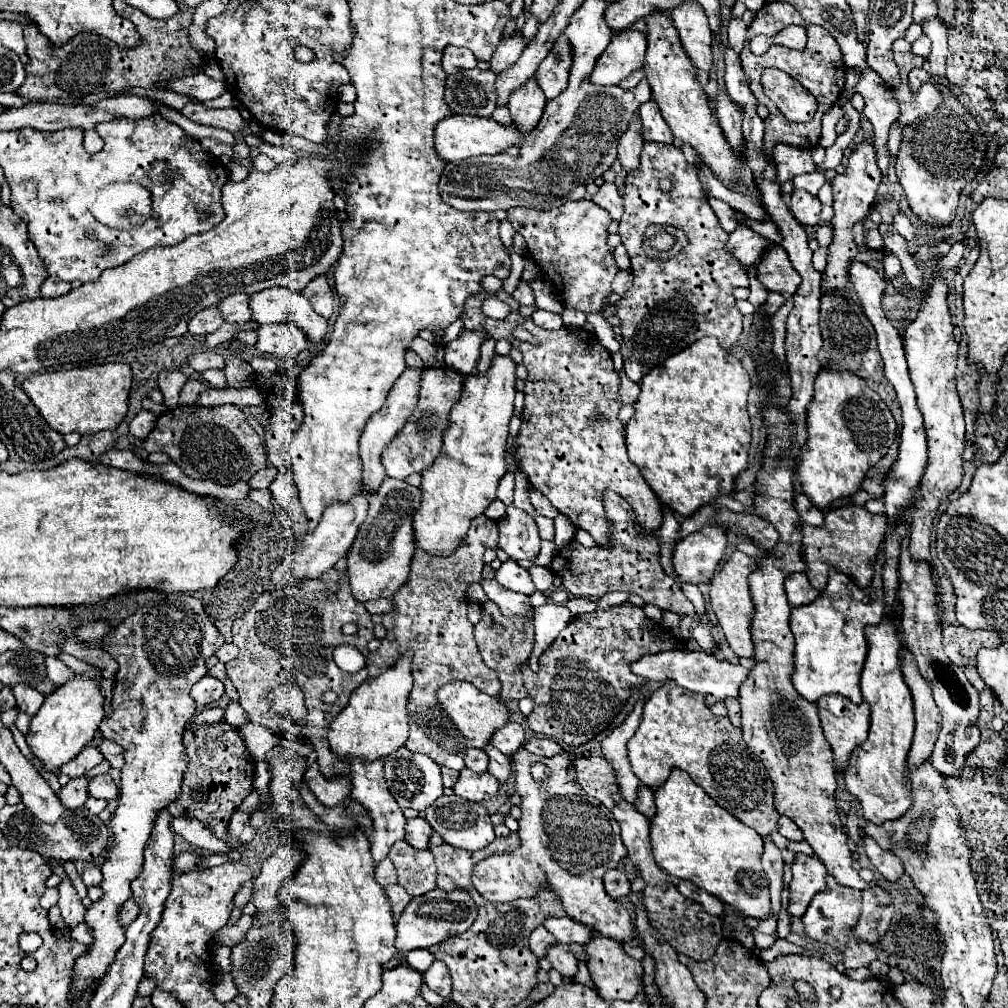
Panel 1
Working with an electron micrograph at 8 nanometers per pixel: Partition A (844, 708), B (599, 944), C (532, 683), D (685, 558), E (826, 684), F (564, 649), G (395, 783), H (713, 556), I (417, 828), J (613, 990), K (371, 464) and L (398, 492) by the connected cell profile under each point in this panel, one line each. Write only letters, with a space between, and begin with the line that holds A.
A
B J
C F
D H
E
G
I
K
L

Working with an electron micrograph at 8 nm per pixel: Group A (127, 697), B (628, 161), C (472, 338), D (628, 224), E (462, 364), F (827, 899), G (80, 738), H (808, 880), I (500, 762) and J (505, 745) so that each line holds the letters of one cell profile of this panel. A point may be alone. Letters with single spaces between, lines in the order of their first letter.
A
B
C E
D
F
G
H
I
J

